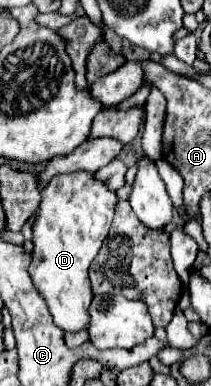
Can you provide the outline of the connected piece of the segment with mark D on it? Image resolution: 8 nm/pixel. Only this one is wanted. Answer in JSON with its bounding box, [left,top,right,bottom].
[29,172,117,332]

